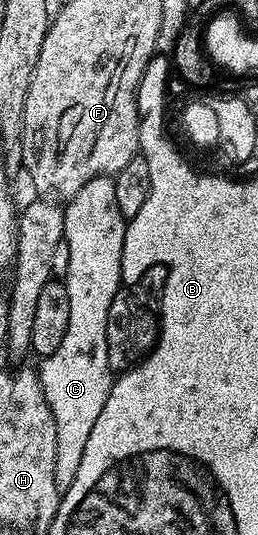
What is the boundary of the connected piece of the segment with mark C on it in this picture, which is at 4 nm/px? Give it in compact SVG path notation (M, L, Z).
M109 176L92 178L74 196L69 197L64 208L64 243L68 246L68 274L64 278L68 290L68 331L60 342L56 354L45 357L41 361L40 379L46 395L48 406L56 418L58 427L58 457L56 458L56 482L59 489L65 490L74 480L76 470L80 466L80 458L84 454L84 446L88 442L88 434L100 414L104 410L104 402L110 393L112 373L108 362L108 306L112 306L112 298L123 287L122 283L122 251L124 250L124 234L128 221L120 214L120 206L116 206L116 190L113 179Z

